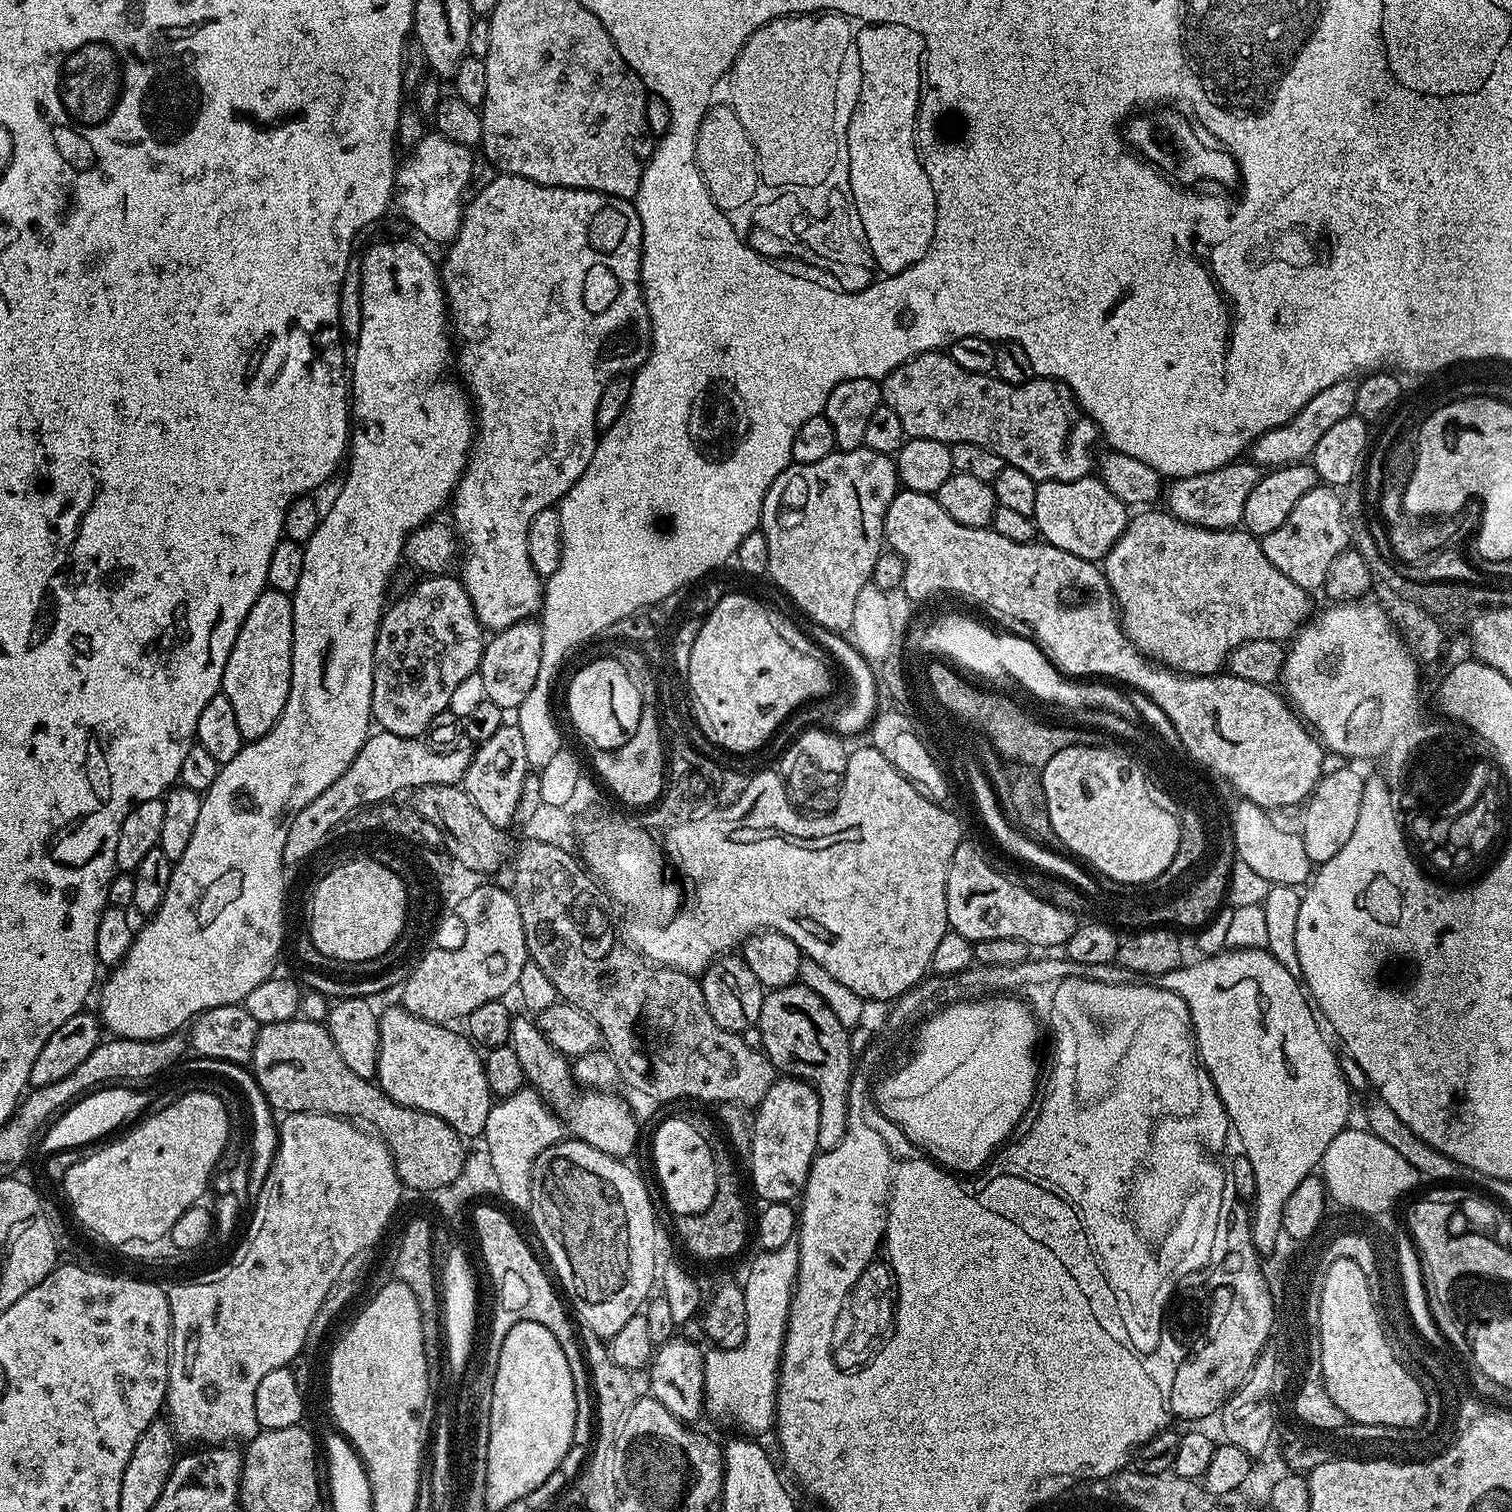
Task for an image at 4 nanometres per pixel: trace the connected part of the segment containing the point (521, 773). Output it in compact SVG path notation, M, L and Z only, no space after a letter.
M505 722L498 730L498 734L486 738L486 742L471 753L462 787L490 822L496 828L504 830L507 829L508 823L516 820L522 782L528 777L529 771L526 746L522 742L522 730L518 730L515 723Z

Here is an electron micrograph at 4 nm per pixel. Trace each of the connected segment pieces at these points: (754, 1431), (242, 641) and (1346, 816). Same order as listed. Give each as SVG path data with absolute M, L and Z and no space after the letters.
M795 1239L786 1242L786 1246L778 1246L778 1250L757 1251L757 1256L753 1258L752 1265L748 1268L748 1277L742 1280L744 1289L744 1301L746 1302L746 1338L742 1338L742 1342L733 1348L716 1348L704 1352L704 1410L710 1417L716 1420L729 1420L736 1428L741 1428L741 1433L747 1434L752 1438L760 1438L763 1432L771 1433L776 1422L776 1377L780 1371L780 1359L782 1358L782 1350L784 1349L784 1335L788 1329L788 1315L790 1314L790 1306L792 1305L792 1289L796 1286L796 1275L798 1274L798 1246Z
M266 590L250 606L250 614L242 622L238 630L238 638L230 650L230 658L226 658L226 670L222 695L230 698L230 706L234 706L234 722L238 722L241 741L262 738L278 722L284 712L286 698L290 694L290 674L292 673L292 597L286 593Z
M1350 768L1329 769L1321 775L1315 790L1305 803L1306 810L1301 817L1300 833L1304 842L1304 849L1309 860L1315 865L1322 865L1334 858L1347 839L1354 832L1358 822L1358 811L1361 806L1362 790L1365 777Z

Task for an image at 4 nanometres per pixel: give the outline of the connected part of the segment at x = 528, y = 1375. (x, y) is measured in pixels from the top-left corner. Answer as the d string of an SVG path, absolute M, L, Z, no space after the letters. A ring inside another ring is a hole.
M538 1322L532 1324L521 1324L519 1328L512 1331L512 1335L508 1336L508 1341L504 1346L504 1355L501 1357L502 1374L496 1384L495 1407L490 1417L489 1428L489 1449L486 1450L486 1477L489 1479L488 1497L492 1505L502 1505L515 1499L516 1496L524 1495L529 1488L536 1488L545 1482L554 1471L562 1468L563 1460L567 1458L568 1452L573 1451L572 1439L574 1438L574 1422L576 1421L576 1395L574 1394L574 1378L570 1378L570 1366L566 1362L566 1354L562 1350L562 1346L558 1342L558 1338L554 1338L554 1334L550 1334L550 1330L546 1326L542 1326Z

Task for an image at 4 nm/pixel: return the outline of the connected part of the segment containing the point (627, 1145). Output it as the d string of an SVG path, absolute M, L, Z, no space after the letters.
M512 1016L510 1043L514 1054L518 1054L518 1062L522 1062L525 1081L539 1092L575 1139L594 1146L594 1150L602 1150L602 1154L628 1158L636 1148L636 1116L631 1106L622 1097L615 1096L615 1091L583 1088L577 1084L569 1057L562 1055L541 1034L535 1019L524 1016Z

